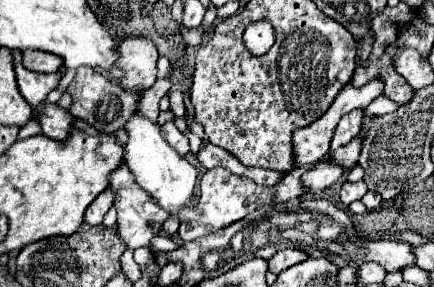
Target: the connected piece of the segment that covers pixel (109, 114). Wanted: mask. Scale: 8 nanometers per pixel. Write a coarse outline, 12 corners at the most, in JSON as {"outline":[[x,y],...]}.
{"outline":[[79,67],[71,115],[101,133],[129,121],[139,95]]}

